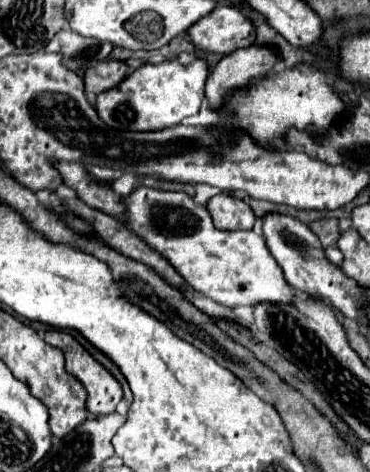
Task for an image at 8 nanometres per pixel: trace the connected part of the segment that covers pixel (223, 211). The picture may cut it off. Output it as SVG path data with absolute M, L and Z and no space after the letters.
M230 193L214 195L206 207L218 229L232 231L232 229L252 229L254 227L256 215L250 209L250 205L246 205L242 199L236 199Z

